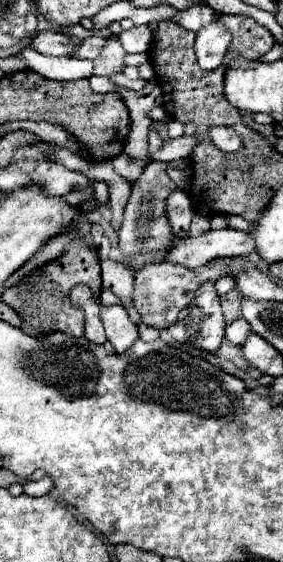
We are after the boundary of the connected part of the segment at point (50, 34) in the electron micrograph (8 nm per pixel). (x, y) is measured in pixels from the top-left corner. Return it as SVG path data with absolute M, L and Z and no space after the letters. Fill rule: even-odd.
M40 31L34 39L26 43L28 47L34 47L36 51L44 55L56 55L56 57L70 57L74 49L80 45L80 39L64 37L62 33L56 31Z

